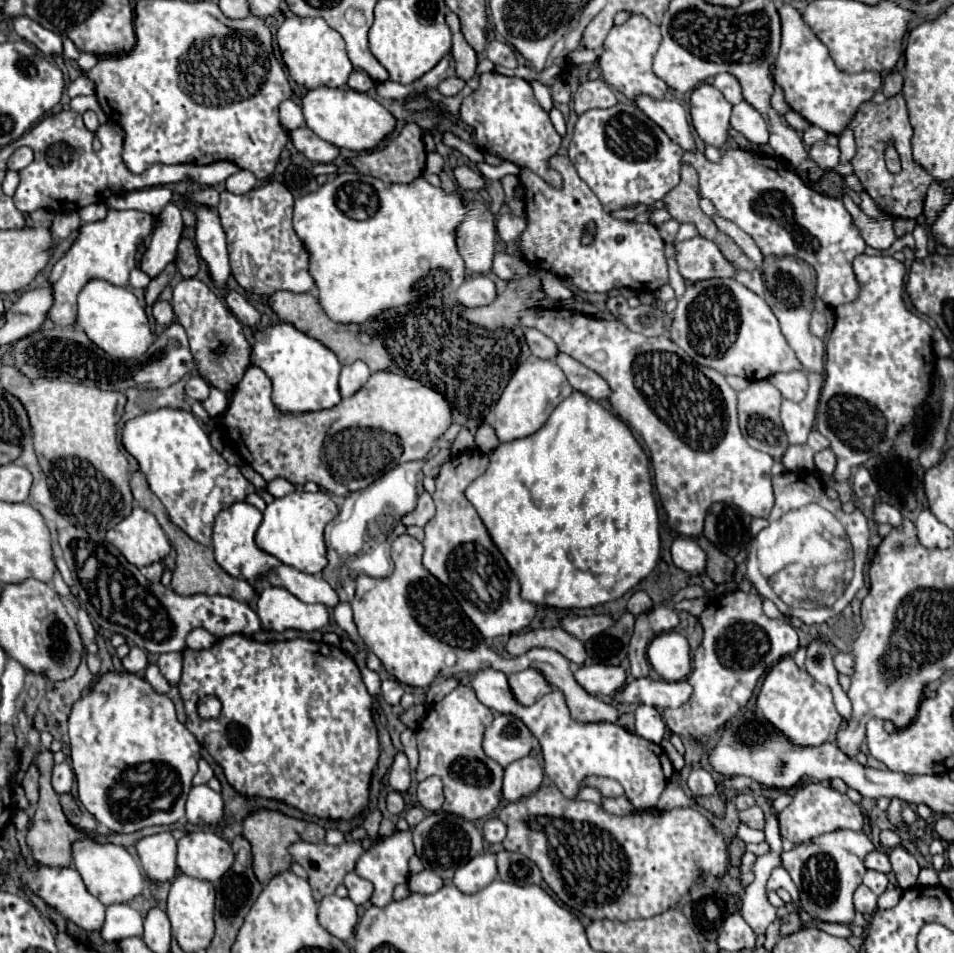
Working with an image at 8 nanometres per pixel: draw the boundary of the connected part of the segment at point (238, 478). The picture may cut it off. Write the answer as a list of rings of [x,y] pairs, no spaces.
[[[154,410],[142,414],[124,426],[122,442],[138,460],[152,492],[166,506],[172,522],[204,546],[212,542],[216,514],[234,502],[244,502],[248,492],[254,490],[238,466],[226,464],[222,454],[210,444],[208,434],[192,412]]]

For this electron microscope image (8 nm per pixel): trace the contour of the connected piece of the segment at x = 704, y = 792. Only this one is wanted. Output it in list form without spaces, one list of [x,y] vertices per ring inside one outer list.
[[[698,768],[694,770],[694,776],[688,778],[688,784],[692,784],[694,788],[694,796],[700,798],[700,796],[710,796],[716,792],[716,780],[712,778],[710,772],[706,772],[704,768]]]

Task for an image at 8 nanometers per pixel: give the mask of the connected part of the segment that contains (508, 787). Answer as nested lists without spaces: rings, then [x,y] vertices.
[[[526,756],[526,758],[512,762],[504,770],[504,786],[502,786],[504,800],[516,802],[516,800],[532,794],[542,784],[542,778],[544,778],[544,768],[540,766],[540,762],[536,758]]]

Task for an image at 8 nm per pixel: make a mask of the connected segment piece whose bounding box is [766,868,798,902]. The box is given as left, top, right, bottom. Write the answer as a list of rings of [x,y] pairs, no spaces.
[[[774,868],[772,874],[770,874],[770,878],[768,878],[768,882],[766,882],[766,890],[768,890],[768,892],[770,892],[770,890],[778,890],[778,888],[788,890],[790,896],[792,896],[792,900],[798,902],[798,890],[796,890],[790,874],[788,874],[784,868]]]

